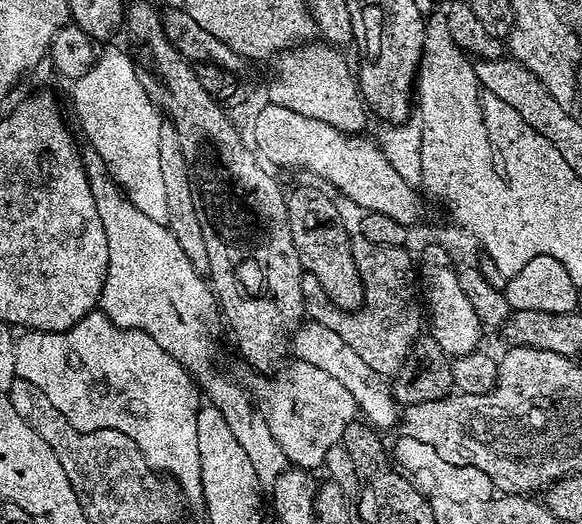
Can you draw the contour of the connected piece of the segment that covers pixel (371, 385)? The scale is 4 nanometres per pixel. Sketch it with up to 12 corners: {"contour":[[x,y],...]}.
{"contour":[[301,322],[290,351],[354,397],[373,428],[397,426],[389,380],[321,323]]}

